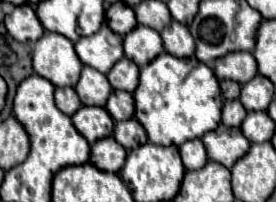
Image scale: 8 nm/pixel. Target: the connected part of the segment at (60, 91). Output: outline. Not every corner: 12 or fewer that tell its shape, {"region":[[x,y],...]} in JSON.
{"region":[[74,87],[56,89],[56,107],[74,115],[82,107]]}

